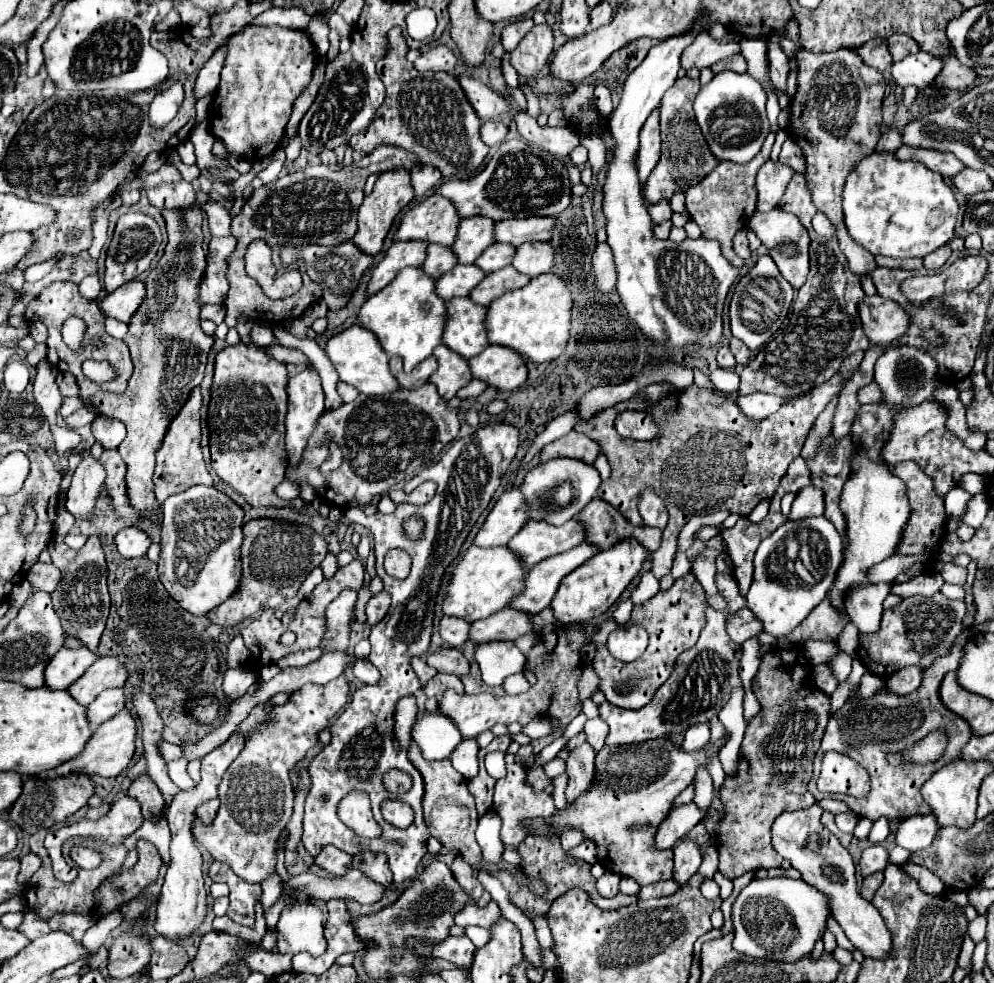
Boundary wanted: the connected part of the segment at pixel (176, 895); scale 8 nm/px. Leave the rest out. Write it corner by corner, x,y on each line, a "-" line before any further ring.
234,733
224,745
216,747
212,753
202,757
202,779
200,783
190,791
178,791
174,797
170,809
168,809
168,825
172,831
172,843
170,843
170,855
172,863
166,871
166,883
162,885
158,907
156,907
156,919
154,929
158,933
164,933
166,939
184,937
190,935
204,919
206,915
206,891
204,891
204,877
202,877
202,855
196,847
196,839
192,833
194,821
196,821
196,809
218,797
218,785
224,775
224,771
230,767
230,763
240,755
244,749
246,737
242,733

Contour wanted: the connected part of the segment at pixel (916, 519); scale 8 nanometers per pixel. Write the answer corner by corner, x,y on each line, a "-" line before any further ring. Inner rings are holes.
900,461
896,465
888,465
888,469
892,471
892,475
896,475
898,479
904,481
906,485
906,495
910,501
910,517
908,523
904,525
904,531
900,537
900,549
896,551
898,555
922,555
922,561
918,561
916,565
912,565
908,571
900,573
894,583
906,583
912,581
914,577
922,575
922,573
930,573
932,571
932,563
934,559
928,555
930,549
936,549
944,537
944,527
946,527
946,509
944,509
944,499
936,495
934,491
934,483
932,477
928,477
924,471
920,471
920,467
914,461

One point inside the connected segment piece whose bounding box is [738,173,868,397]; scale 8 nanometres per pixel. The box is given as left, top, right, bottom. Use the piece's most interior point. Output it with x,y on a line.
824,327

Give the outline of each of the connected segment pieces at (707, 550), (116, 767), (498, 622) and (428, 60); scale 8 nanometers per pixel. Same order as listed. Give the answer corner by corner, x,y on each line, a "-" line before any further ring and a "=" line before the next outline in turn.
704,547
696,561
692,563
692,573
696,575
696,579
700,581
700,585
704,587
706,595
714,595
718,593
716,585
714,585
714,575
716,575
716,557
720,555
720,549
712,549
712,547
=
122,709
118,715
114,715
112,719
108,719
106,723
102,723
94,731
92,739
88,739
88,745
84,747
84,751
80,755
76,755
74,759
62,763
60,767
56,767
52,771
40,773
38,777
40,779
56,779
56,777
70,775
70,773
84,773
88,777
94,777
94,775
100,775
100,777
116,777
132,761
132,755
134,755
134,735
136,735
134,717
126,709
=
504,607
498,613
494,613
492,617
472,623
470,631
468,631
468,639
474,645
490,643
490,641
514,641
516,637
530,633
530,631
532,631
530,615
=
438,45
438,47
432,47
430,51
422,53
414,61
414,67
418,71
446,71
446,73
454,73
456,63
458,63
458,59
452,53
452,49
446,47
446,45

